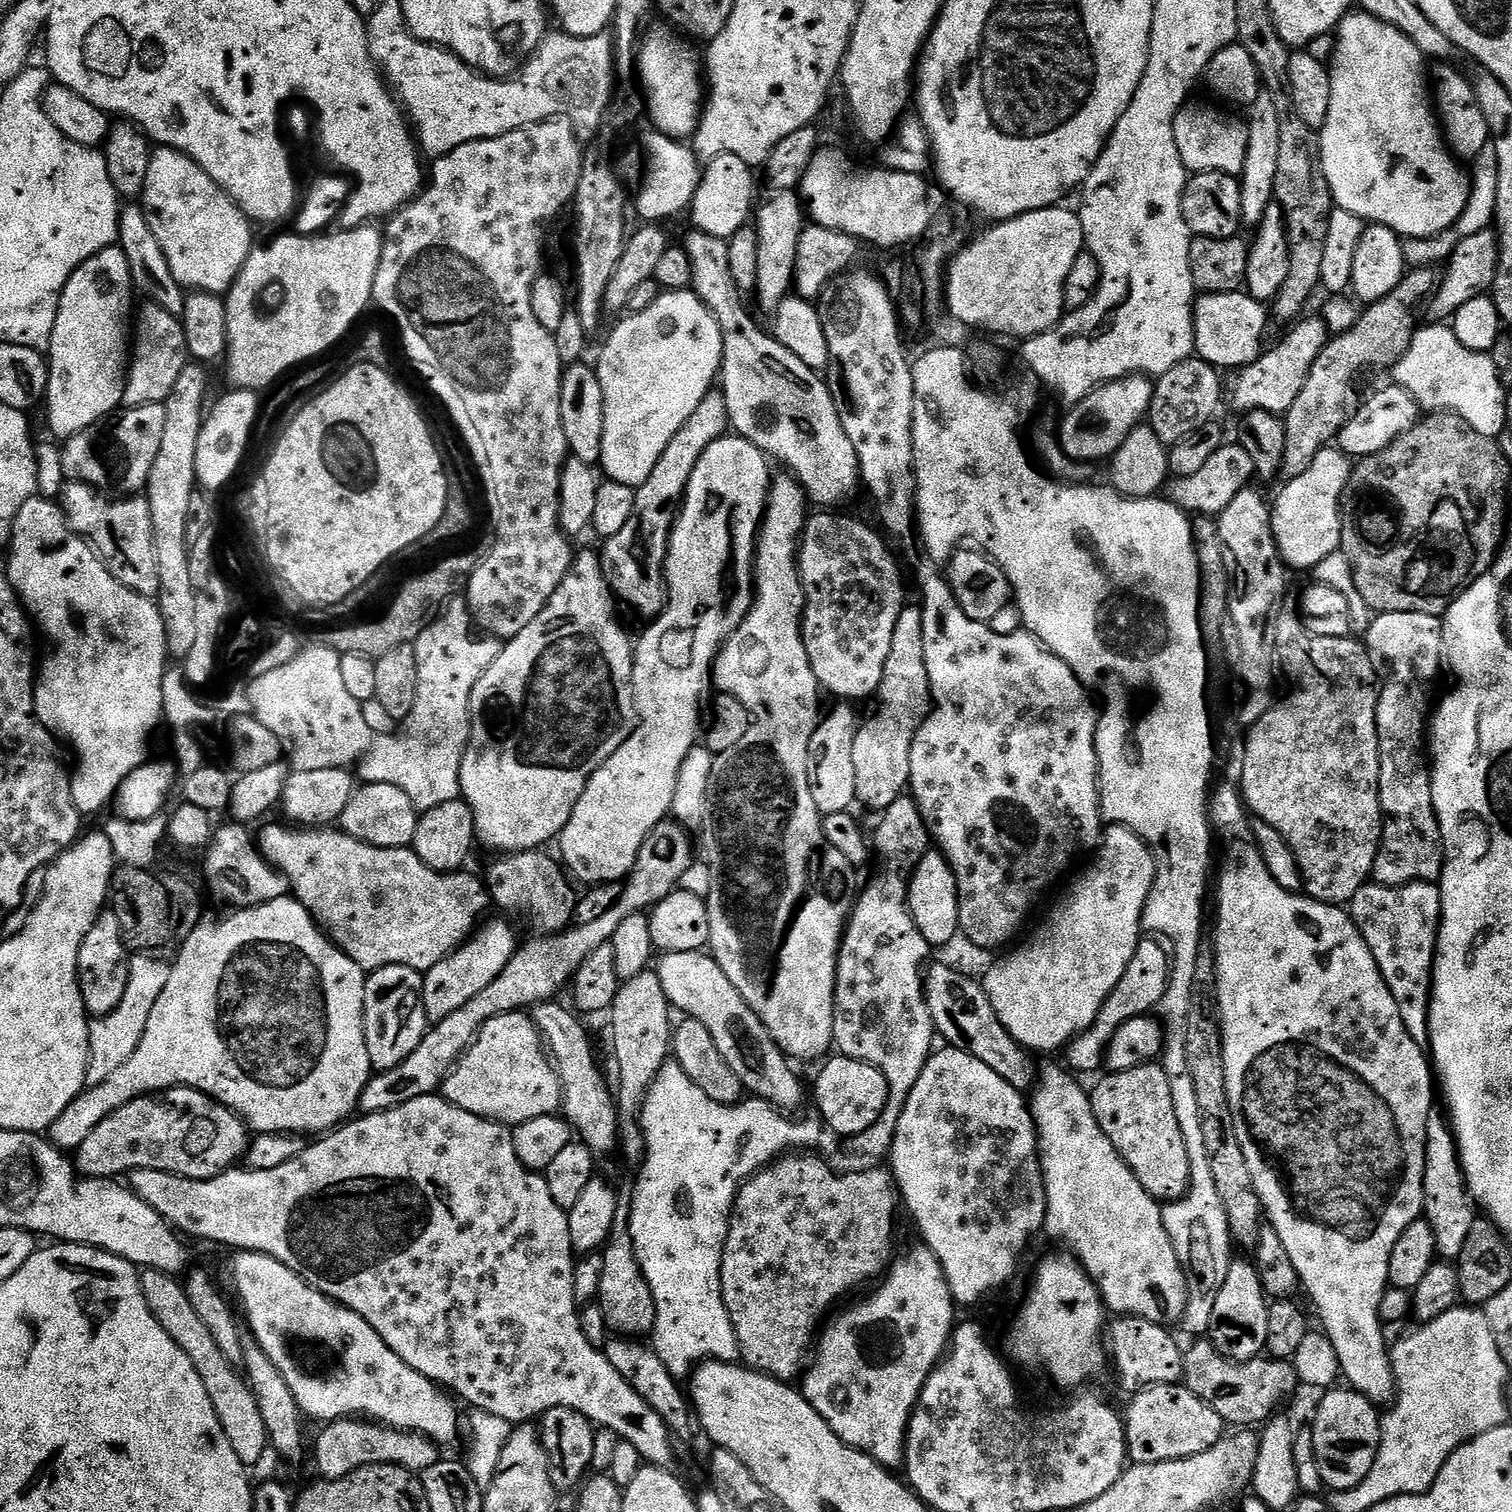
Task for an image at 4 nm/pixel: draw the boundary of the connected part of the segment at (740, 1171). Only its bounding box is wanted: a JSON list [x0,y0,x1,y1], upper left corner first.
[629,1062,822,1378]

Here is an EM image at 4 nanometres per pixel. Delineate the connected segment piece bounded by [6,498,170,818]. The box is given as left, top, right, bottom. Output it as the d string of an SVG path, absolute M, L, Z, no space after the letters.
M33 498L24 503L22 510L18 510L16 519L13 520L10 525L10 545L12 544L12 553L7 553L6 556L8 562L8 581L12 583L16 593L20 595L20 603L24 605L29 617L31 617L31 619L34 621L35 627L39 629L39 631L41 628L41 630L44 631L46 635L48 635L49 642L52 643L54 647L56 647L56 657L54 657L53 660L46 661L45 664L43 661L43 663L41 663L38 668L38 675L36 678L36 716L40 719L40 723L43 724L44 727L52 733L53 737L59 738L61 741L63 741L62 739L69 740L69 742L72 743L74 747L76 747L76 760L78 763L80 763L80 769L78 769L77 772L74 772L74 775L72 776L72 797L74 798L74 806L77 810L80 811L81 817L88 818L88 816L94 815L95 812L102 811L104 807L107 809L109 805L113 803L113 797L116 794L116 791L126 781L127 776L130 775L130 773L134 771L135 768L145 763L146 756L144 756L144 743L147 742L148 735L150 735L156 727L161 727L162 717L164 714L162 700L162 682L164 673L166 671L166 665L168 664L166 662L167 660L170 660L170 653L168 651L168 635L164 629L164 616L160 613L159 607L157 607L157 605L153 603L149 597L140 596L134 590L130 590L122 582L115 580L115 578L112 576L112 571L110 571L110 569L104 565L104 561L100 559L96 549L93 548L92 545L84 539L84 537L78 536L75 532L73 532L72 528L68 524L67 516L64 514L63 507L61 507L57 501L55 504L55 502L52 500L40 499L41 498Z

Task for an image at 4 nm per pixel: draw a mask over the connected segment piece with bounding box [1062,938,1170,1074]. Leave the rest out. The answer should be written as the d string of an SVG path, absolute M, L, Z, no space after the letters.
M1141 939L1134 958L1130 958L1130 966L1126 966L1126 974L1122 974L1122 978L1118 982L1118 986L1114 986L1110 998L1106 998L1098 1018L1086 1031L1076 1033L1063 1049L1062 1056L1068 1059L1067 1067L1076 1074L1101 1071L1104 1068L1104 1057L1108 1054L1110 1042L1114 1038L1114 1034L1118 1034L1118 1026L1130 1022L1130 1018L1147 1016L1153 1010L1159 1009L1162 998L1168 989L1169 975L1169 949L1159 939Z

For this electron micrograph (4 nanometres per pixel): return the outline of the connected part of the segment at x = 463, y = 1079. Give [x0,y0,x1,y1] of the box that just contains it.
[442,1010,564,1126]

